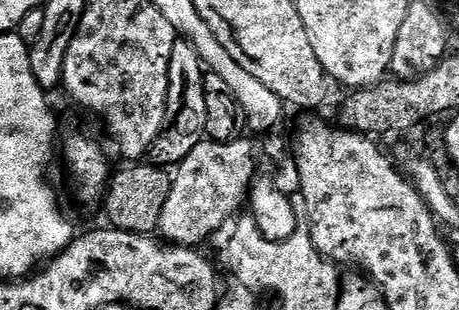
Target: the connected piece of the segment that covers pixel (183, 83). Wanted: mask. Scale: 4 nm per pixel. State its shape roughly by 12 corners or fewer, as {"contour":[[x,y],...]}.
{"contour":[[184,37],[171,49],[165,127],[151,159],[180,165],[206,138],[203,64]]}

